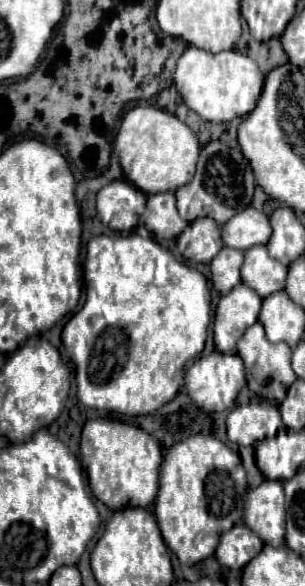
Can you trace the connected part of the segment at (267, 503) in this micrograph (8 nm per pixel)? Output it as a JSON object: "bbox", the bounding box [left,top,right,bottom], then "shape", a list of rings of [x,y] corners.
{"bbox":[244,479,286,547],"shape":[[[264,479],[262,485],[246,493],[244,523],[268,545],[282,547],[286,533],[284,491],[280,481]]]}

